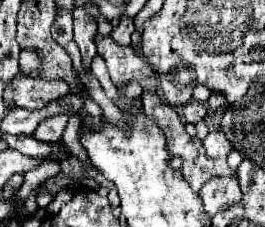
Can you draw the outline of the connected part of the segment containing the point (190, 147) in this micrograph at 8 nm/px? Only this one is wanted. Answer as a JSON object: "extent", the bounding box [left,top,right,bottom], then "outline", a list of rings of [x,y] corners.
{"extent":[142,92,236,190],"outline":[[[142,92],[142,108],[144,108],[144,114],[146,116],[152,116],[152,120],[156,120],[156,124],[160,124],[160,130],[164,132],[166,136],[166,144],[168,144],[168,154],[170,156],[180,156],[182,158],[182,176],[184,180],[192,186],[192,190],[200,190],[208,180],[216,178],[216,176],[234,176],[236,172],[230,170],[230,166],[226,164],[226,160],[212,160],[206,152],[204,152],[204,146],[202,146],[202,140],[194,138],[194,136],[188,136],[184,130],[182,130],[182,120],[180,116],[170,110],[166,112],[166,108],[170,108],[168,104],[164,104],[154,92]]]}

